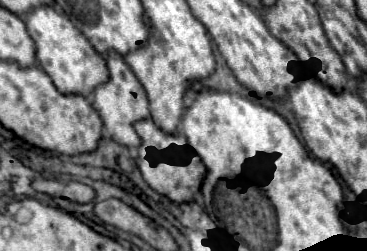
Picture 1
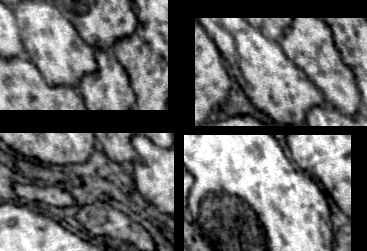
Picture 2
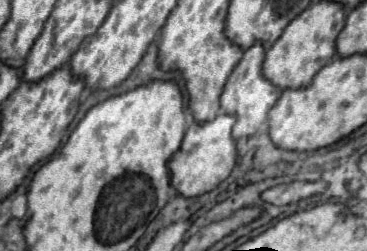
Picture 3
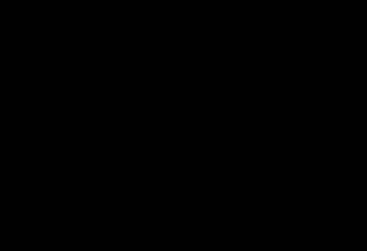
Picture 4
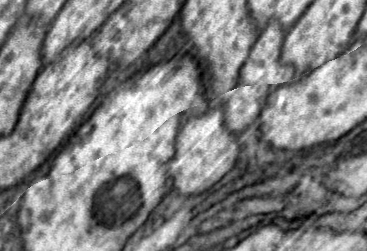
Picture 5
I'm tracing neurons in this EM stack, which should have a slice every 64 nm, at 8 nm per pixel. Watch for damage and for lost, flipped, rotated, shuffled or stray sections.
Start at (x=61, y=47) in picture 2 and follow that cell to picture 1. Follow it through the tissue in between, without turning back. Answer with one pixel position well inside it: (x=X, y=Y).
(x=72, y=63)

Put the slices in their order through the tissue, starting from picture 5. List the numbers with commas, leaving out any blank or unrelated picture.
5, 3, 1, 2

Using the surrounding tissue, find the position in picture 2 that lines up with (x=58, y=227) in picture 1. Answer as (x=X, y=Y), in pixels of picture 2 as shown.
(x=48, y=234)

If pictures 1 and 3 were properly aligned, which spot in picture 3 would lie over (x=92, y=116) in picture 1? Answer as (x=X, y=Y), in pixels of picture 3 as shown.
(x=274, y=116)

